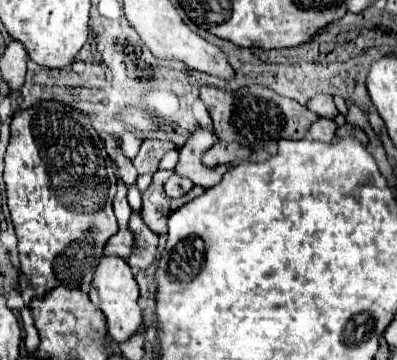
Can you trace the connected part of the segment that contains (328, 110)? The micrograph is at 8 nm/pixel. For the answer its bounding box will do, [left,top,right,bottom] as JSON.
[306,95,338,119]

